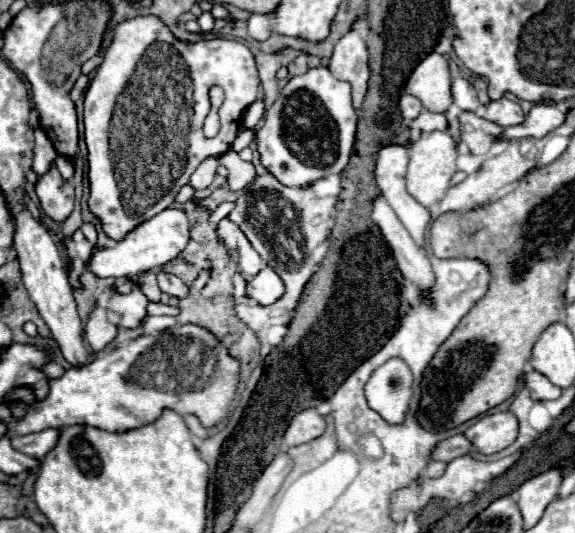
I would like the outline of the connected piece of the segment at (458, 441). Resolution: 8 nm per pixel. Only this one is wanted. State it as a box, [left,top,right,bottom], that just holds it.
[430,434,472,462]

